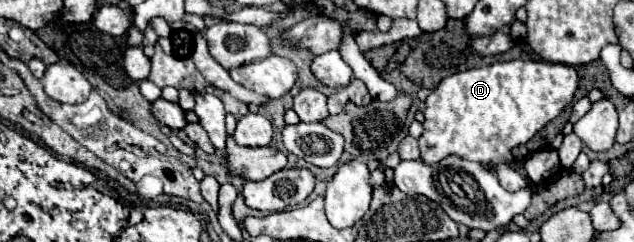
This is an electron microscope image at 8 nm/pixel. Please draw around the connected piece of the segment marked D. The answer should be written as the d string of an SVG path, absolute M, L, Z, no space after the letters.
M505 61L449 75L425 99L423 135L417 139L421 161L437 163L449 155L491 167L503 189L515 193L531 187L517 169L511 149L527 143L539 127L555 119L577 89L577 71L571 65L549 61Z

